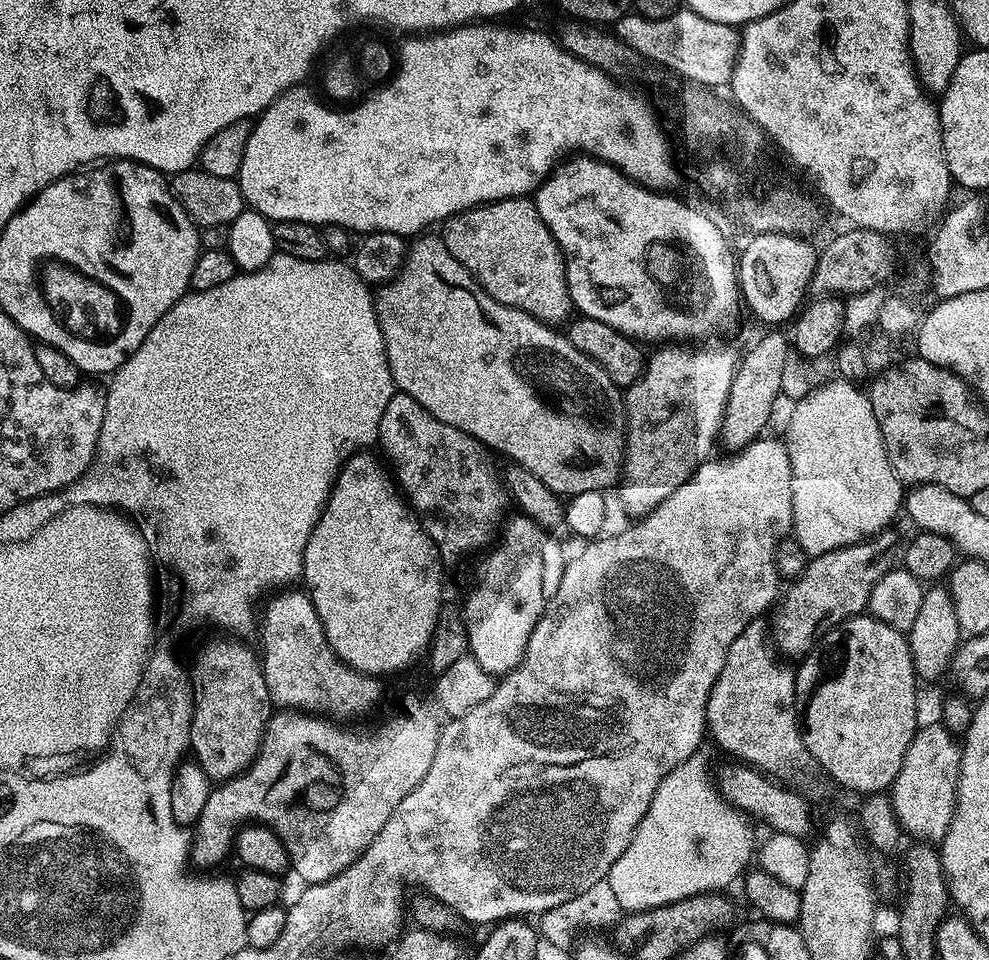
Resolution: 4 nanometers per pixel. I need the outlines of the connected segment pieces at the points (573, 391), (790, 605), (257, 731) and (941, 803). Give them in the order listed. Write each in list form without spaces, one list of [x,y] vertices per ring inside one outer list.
[[[421,235],[411,241],[403,271],[391,283],[383,285],[374,296],[376,317],[380,322],[386,346],[386,358],[390,362],[390,374],[394,378],[397,389],[414,398],[426,410],[430,410],[430,414],[434,414],[438,422],[446,422],[446,426],[454,426],[468,436],[473,436],[479,444],[493,453],[496,451],[509,456],[507,459],[511,463],[521,464],[523,468],[530,470],[530,474],[542,478],[542,482],[546,482],[546,486],[550,486],[550,490],[554,490],[561,498],[571,498],[587,492],[604,492],[612,483],[615,485],[624,471],[626,455],[624,392],[613,382],[610,374],[602,370],[598,362],[590,359],[582,350],[575,348],[563,331],[557,330],[551,324],[543,324],[528,312],[498,302],[477,282],[472,271],[462,266],[462,262],[458,262],[458,258],[450,254],[450,250],[446,250],[444,241],[439,235],[428,235]]]
[[[881,531],[869,539],[861,540],[859,544],[834,549],[809,561],[803,575],[791,585],[793,588],[789,590],[784,605],[783,600],[779,605],[780,640],[788,655],[803,657],[812,651],[825,625],[841,624],[843,620],[861,615],[867,609],[872,587],[898,560],[900,536],[892,531]]]
[[[214,642],[210,644],[200,662],[190,670],[190,683],[193,691],[191,730],[189,747],[194,750],[195,761],[214,782],[231,780],[249,767],[260,752],[264,740],[265,727],[274,711],[272,699],[266,687],[263,661],[250,654],[244,646],[236,642]]]
[[[943,723],[917,727],[914,738],[906,750],[902,770],[890,789],[890,799],[900,827],[920,842],[939,842],[944,839],[946,830],[956,809],[956,787],[960,781],[961,745],[957,737],[944,727]]]

